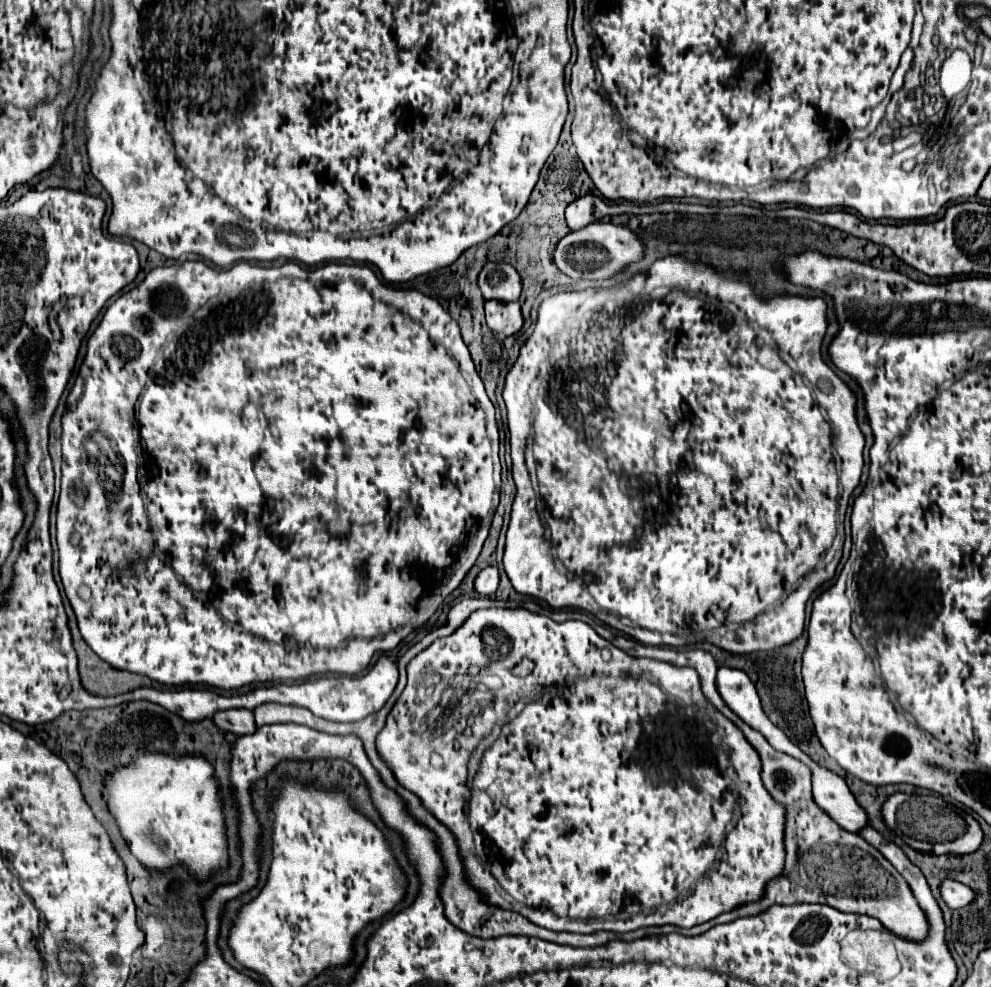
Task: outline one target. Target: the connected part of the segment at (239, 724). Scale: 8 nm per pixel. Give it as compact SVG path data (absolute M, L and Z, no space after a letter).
M228 709L228 711L218 711L212 717L214 725L226 733L234 733L234 735L248 735L252 731L256 731L254 725L254 715L248 709Z

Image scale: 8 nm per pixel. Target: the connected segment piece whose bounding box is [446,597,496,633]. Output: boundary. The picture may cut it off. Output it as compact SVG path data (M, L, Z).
M480 597L480 599L464 599L464 601L460 601L458 605L454 605L454 607L450 609L446 623L452 623L452 633L454 633L454 631L468 619L468 615L470 615L472 611L484 609L484 607L494 607L494 605L496 605L496 601L490 601L490 599L486 599L486 597Z

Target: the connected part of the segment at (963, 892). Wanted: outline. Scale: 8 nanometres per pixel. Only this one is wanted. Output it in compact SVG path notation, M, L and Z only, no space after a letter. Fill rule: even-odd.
M944 879L940 883L940 895L950 909L966 907L974 899L974 891L970 887L966 887L958 881L952 881L952 879Z

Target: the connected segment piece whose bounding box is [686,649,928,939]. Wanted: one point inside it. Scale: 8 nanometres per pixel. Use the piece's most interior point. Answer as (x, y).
(824, 864)

